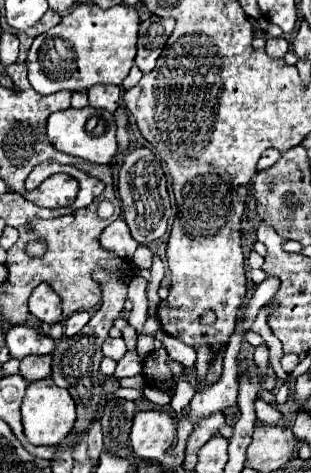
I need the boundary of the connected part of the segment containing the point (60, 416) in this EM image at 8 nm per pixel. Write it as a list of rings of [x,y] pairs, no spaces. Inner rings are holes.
[[[52,378],[36,380],[36,382],[28,384],[28,388],[26,388],[26,394],[24,394],[24,400],[22,400],[22,422],[24,422],[24,434],[32,444],[36,444],[36,446],[58,444],[74,428],[76,404],[64,388],[58,388],[52,382]]]

